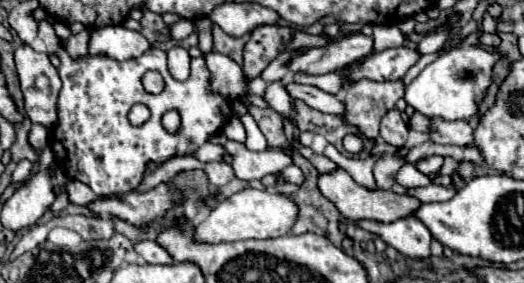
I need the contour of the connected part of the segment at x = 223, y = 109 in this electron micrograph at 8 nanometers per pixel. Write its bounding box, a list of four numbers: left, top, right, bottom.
[39,19,231,227]

